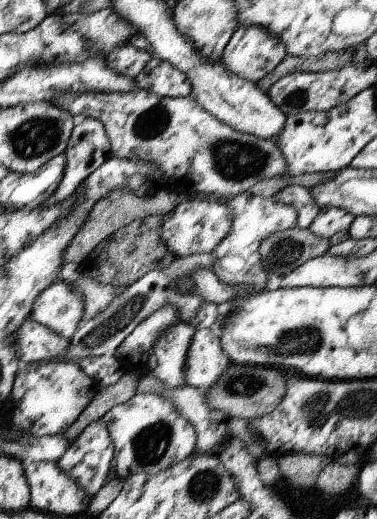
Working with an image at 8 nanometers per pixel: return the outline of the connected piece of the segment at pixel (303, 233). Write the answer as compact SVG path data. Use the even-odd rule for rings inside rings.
M291 228L271 234L261 242L263 270L269 275L285 277L311 258L324 256L331 242L313 234L309 228Z

